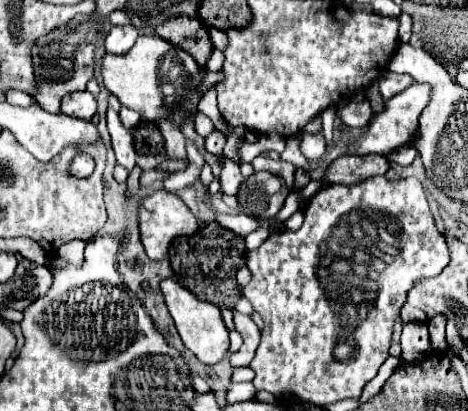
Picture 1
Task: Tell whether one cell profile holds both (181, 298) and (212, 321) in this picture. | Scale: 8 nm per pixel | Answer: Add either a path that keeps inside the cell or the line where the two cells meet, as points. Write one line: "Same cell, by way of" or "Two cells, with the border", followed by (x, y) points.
Same cell, by way of (191, 315)

